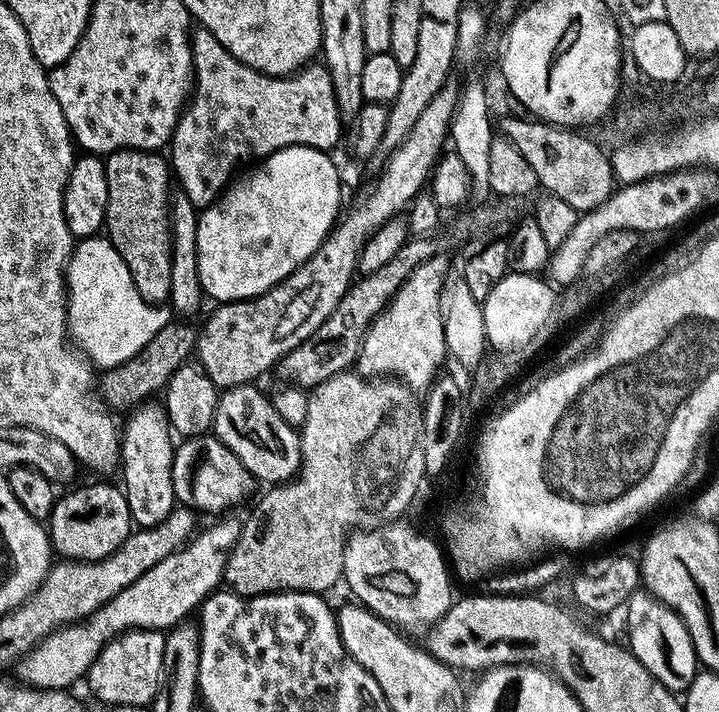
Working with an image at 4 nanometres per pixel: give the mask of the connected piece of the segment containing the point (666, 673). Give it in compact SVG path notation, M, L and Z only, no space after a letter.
M637 590L627 601L628 608L628 640L627 647L666 686L671 692L677 694L687 693L688 688L698 675L698 661L696 651L692 645L690 634L684 625L684 619L673 608L661 604L651 592Z

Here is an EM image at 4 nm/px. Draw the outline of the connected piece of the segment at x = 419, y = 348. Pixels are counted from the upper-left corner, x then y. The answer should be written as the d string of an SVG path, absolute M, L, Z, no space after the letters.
M437 254L425 264L418 265L388 305L376 315L376 321L364 335L360 357L355 363L361 376L395 378L413 390L427 390L436 380L441 371L440 363L446 360L448 350L444 341L440 292L444 289L444 277L449 275L450 268L442 256Z

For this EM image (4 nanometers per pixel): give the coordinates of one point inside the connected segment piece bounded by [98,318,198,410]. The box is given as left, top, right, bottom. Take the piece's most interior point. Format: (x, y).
(126, 385)

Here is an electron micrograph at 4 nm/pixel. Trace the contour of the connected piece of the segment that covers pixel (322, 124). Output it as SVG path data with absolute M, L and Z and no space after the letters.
M197 27L190 39L194 87L184 111L180 113L176 129L172 131L170 168L175 183L176 180L180 183L177 184L179 191L194 202L197 210L209 208L220 199L224 189L229 187L231 180L228 179L243 164L259 162L283 148L316 148L319 152L328 152L339 140L341 142L342 121L338 114L338 102L332 79L323 63L309 63L291 76L267 76L234 58L234 54L230 54L226 46L210 34L210 30Z

